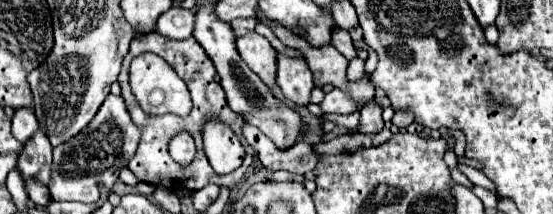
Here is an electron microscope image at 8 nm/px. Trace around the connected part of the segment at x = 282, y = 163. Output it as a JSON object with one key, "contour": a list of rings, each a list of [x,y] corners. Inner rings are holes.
{"contour":[[[244,124],[242,128],[242,134],[244,138],[248,140],[248,144],[258,152],[260,156],[260,162],[264,168],[270,168],[270,170],[286,170],[286,172],[292,172],[292,174],[300,174],[304,176],[306,172],[314,170],[318,160],[320,160],[320,154],[314,152],[312,144],[308,140],[302,140],[298,142],[294,148],[290,150],[278,150],[256,126],[252,124]]]}

